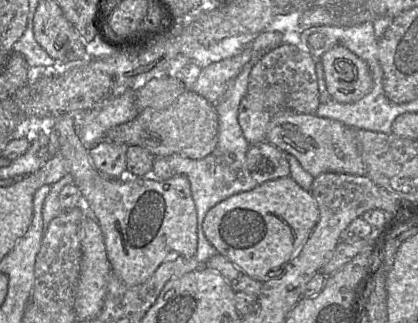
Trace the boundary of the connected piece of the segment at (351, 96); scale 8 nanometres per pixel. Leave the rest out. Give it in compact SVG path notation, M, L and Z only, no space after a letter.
M334 46L320 60L331 99L353 103L371 91L373 79L367 63L346 47Z

